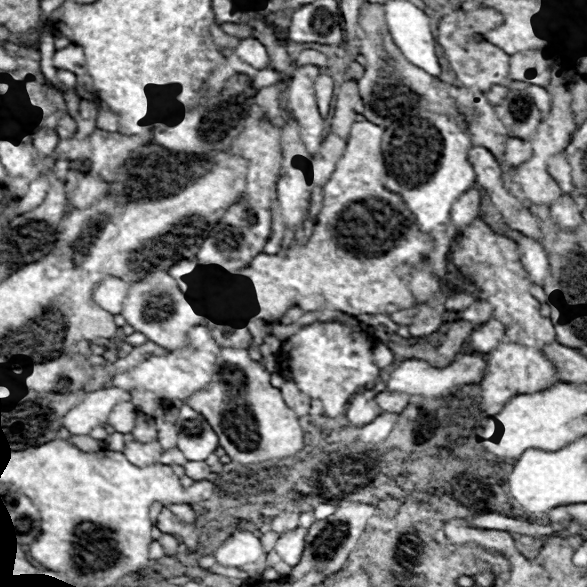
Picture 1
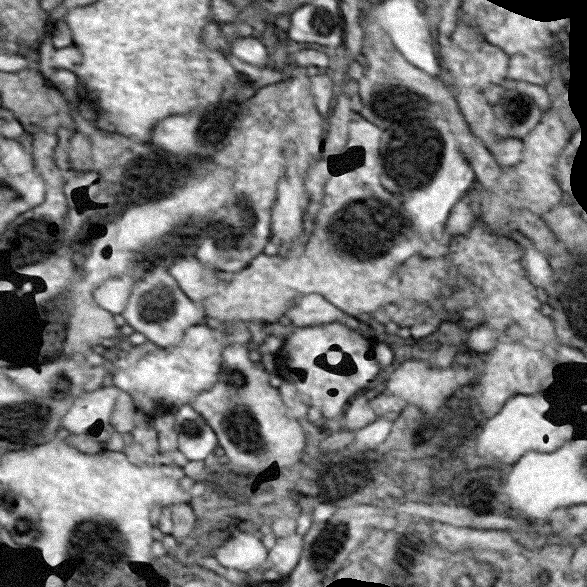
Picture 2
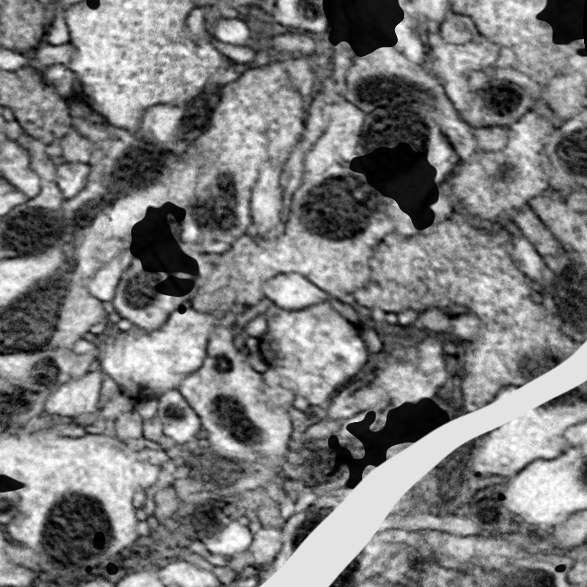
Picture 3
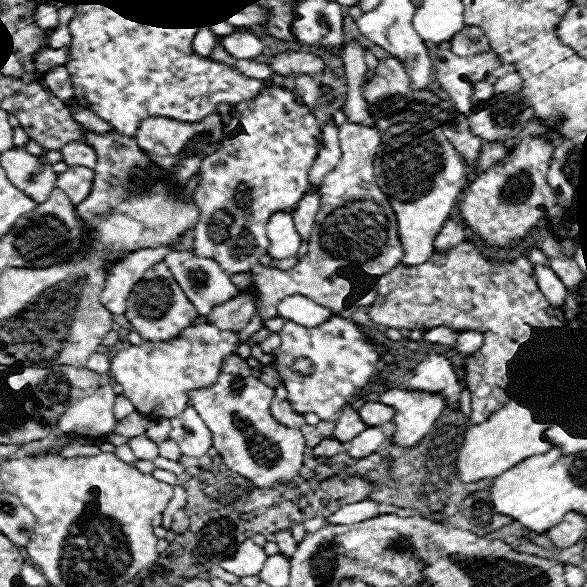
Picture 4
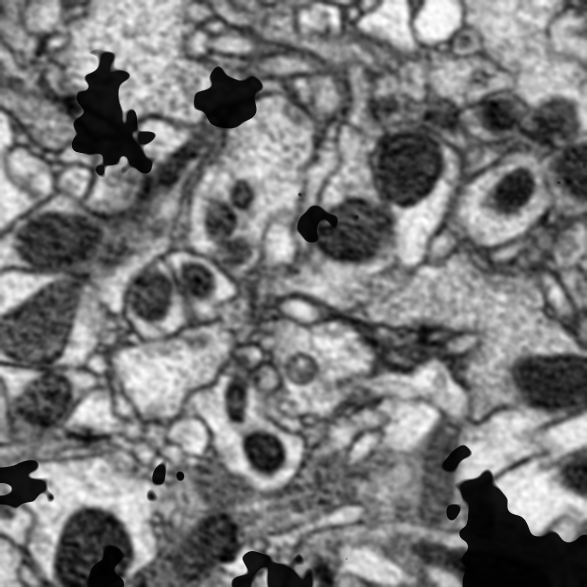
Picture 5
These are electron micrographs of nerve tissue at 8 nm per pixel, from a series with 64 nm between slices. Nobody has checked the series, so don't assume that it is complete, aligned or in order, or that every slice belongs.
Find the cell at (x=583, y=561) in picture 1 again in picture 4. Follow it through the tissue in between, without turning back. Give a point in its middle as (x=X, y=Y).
(x=575, y=577)

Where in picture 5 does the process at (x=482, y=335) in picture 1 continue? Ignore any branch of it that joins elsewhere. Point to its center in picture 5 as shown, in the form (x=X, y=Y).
(x=458, y=346)

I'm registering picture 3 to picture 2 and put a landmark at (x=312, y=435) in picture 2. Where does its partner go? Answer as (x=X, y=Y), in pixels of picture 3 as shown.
(x=299, y=421)

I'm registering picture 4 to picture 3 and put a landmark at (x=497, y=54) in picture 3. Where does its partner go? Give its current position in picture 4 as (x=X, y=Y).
(x=506, y=64)

